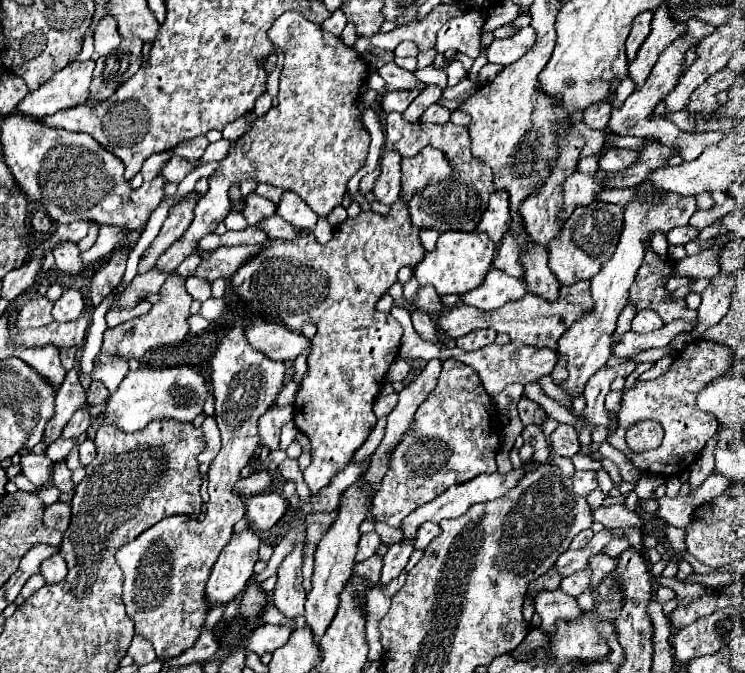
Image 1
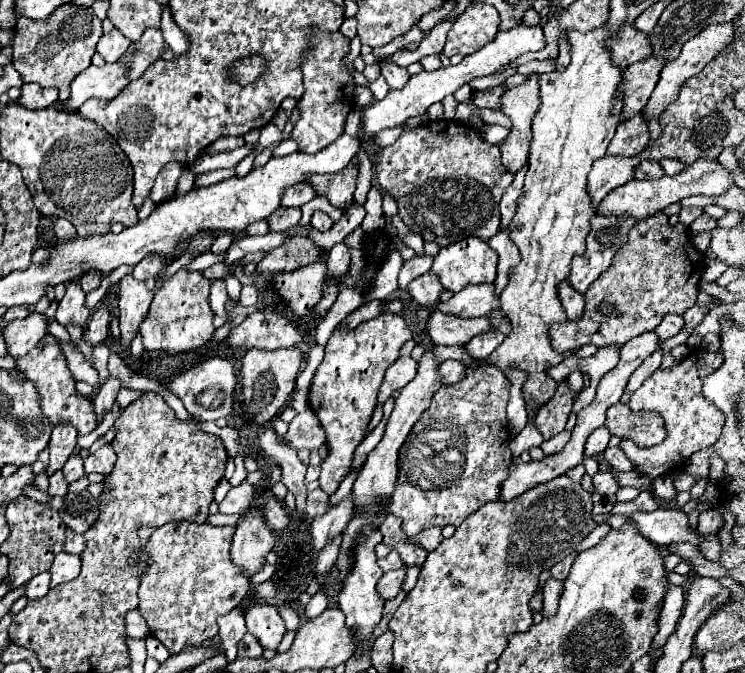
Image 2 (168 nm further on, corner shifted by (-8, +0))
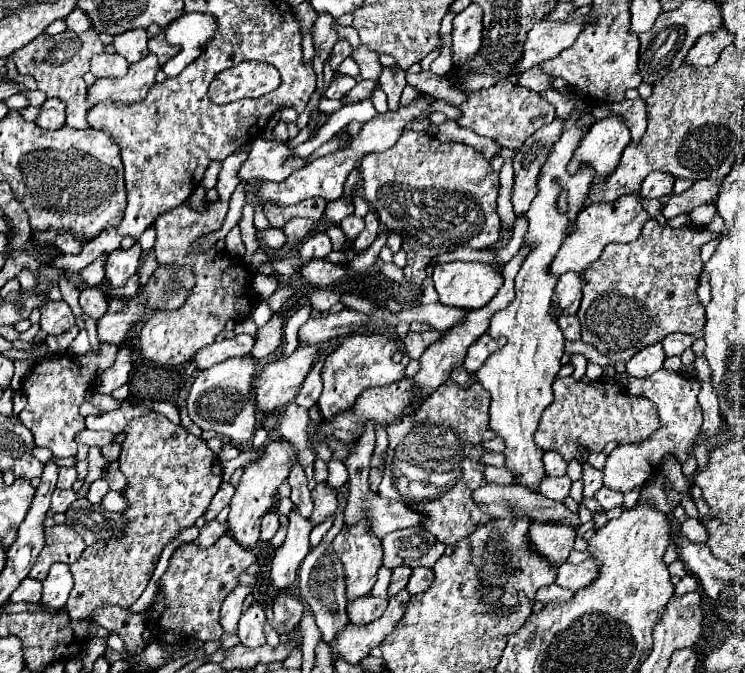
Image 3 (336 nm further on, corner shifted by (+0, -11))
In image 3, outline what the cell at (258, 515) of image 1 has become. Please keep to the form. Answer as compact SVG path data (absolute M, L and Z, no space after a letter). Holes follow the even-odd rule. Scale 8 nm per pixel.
M274 511L266 513L266 515L262 517L262 535L260 535L260 541L270 541L270 539L276 535L278 527L280 527L280 523L278 523L278 513L274 513Z

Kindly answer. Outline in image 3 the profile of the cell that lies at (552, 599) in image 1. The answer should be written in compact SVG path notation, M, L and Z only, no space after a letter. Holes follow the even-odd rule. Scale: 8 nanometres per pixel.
M548 585L548 587L538 589L536 601L540 601L540 603L546 605L546 603L552 603L552 601L568 601L568 599L572 599L572 595L574 595L574 593L570 593L570 591L564 589L564 587Z

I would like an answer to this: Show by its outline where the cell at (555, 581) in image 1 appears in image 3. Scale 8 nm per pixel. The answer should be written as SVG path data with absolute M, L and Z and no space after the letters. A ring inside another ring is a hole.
M586 559L580 565L572 565L572 563L564 563L558 569L558 577L556 583L564 589L576 591L580 587L586 587L588 583L592 583L592 579L596 577L596 563L592 563L592 559Z

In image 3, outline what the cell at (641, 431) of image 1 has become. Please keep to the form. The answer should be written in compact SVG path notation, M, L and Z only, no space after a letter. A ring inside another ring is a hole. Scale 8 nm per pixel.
M556 377L552 389L554 401L544 409L540 427L534 433L534 441L542 451L554 449L566 461L574 459L576 443L580 439L590 451L598 453L610 441L616 441L618 445L648 441L658 429L656 407L644 397L630 397L614 379L600 379L592 385L586 385L574 377Z

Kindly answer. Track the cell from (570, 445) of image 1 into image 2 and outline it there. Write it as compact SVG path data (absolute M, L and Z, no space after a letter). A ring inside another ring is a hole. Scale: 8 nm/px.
M564 430L564 432L556 434L554 438L544 440L540 448L544 450L544 454L546 454L546 456L550 456L550 454L556 454L556 452L562 452L562 448L566 446L566 442L568 442L568 440L570 440L570 432L568 432L568 430Z

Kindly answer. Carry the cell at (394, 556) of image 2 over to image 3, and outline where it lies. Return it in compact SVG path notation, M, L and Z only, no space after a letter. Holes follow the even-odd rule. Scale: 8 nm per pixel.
M402 565L402 567L394 567L392 569L392 579L390 579L390 587L388 587L388 595L396 595L400 589L406 587L408 583L408 575L412 573L410 567Z

